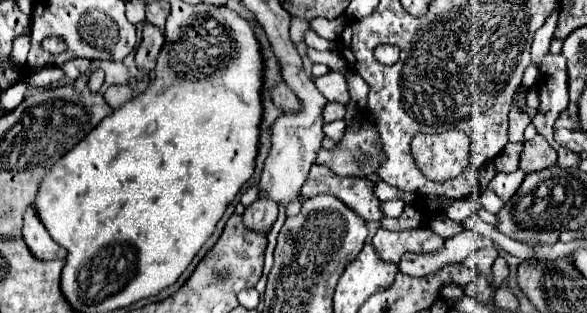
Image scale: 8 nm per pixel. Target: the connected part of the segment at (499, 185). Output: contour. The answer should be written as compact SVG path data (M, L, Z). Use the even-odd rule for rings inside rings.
M518 169L514 173L496 173L496 177L490 181L488 189L492 189L498 197L502 197L504 203L508 203L508 199L516 193L516 187L520 187L524 177L526 177L524 169Z

